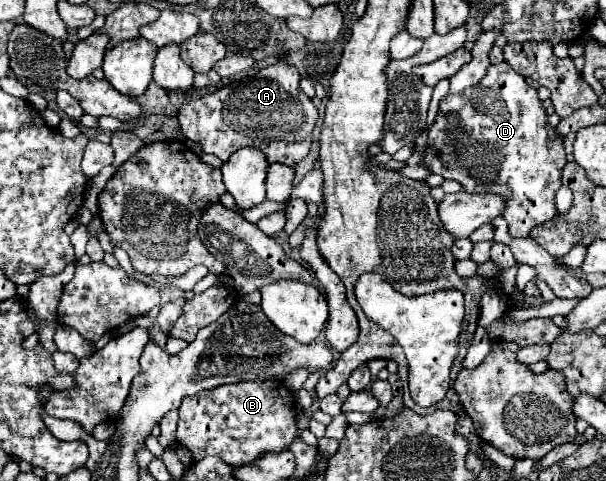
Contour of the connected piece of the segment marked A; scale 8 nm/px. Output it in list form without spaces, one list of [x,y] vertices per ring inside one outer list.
[[[277,61],[247,79],[231,81],[215,93],[183,103],[177,119],[189,141],[199,143],[203,153],[217,155],[221,161],[227,161],[237,149],[253,147],[263,151],[269,163],[293,167],[309,153],[317,109],[299,87],[297,67]]]

